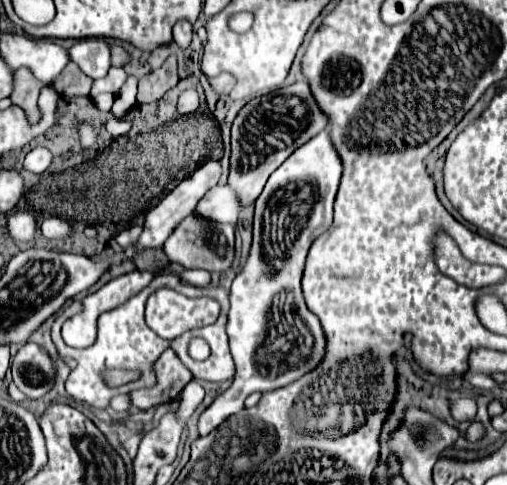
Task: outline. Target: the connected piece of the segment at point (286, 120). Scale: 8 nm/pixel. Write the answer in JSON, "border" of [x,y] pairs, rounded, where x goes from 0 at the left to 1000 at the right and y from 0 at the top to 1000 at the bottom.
{"border":[[[582,169],[538,194],[499,202],[467,235],[456,264],[456,355],[452,384],[460,384],[475,408],[475,421],[487,425],[499,416],[527,367],[609,285],[633,272],[649,256],[649,243],[629,227],[621,198],[613,194],[609,169]]]}

